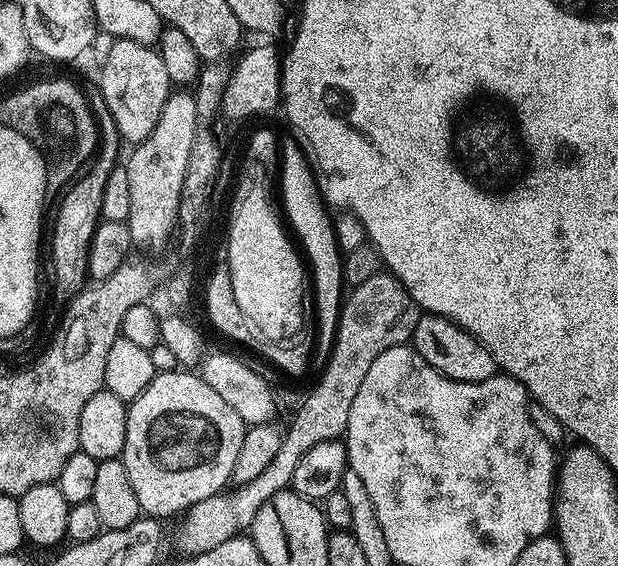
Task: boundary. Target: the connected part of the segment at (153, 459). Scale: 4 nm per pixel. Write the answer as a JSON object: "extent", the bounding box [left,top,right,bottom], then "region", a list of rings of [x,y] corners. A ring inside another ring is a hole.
{"extent":[119,369,247,517],"region":[[[189,369],[154,374],[151,385],[147,385],[140,397],[128,404],[127,410],[127,437],[119,458],[125,464],[135,497],[139,497],[139,505],[146,516],[177,517],[195,505],[195,501],[220,495],[226,490],[225,482],[228,484],[232,480],[247,425],[239,413],[235,413],[235,409],[231,409],[231,405],[227,405],[227,401],[223,401],[223,397],[219,397],[219,393],[205,383],[200,374]]]}

